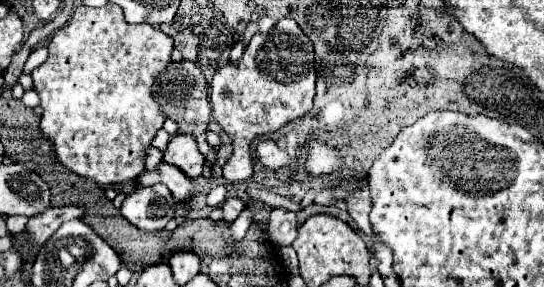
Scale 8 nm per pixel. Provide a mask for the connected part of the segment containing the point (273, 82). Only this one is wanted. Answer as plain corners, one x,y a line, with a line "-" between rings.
279,20
271,34
255,34
237,66
223,66
211,80
213,118
231,138
233,156
223,166
223,176
233,183
253,174
251,142
255,136
275,132
287,122
307,114
315,96
313,44
295,20

